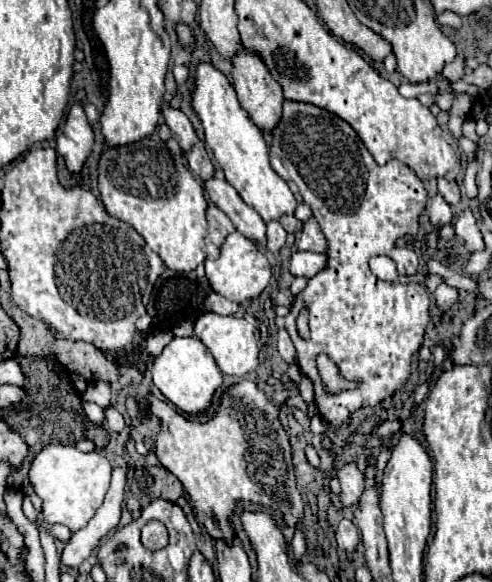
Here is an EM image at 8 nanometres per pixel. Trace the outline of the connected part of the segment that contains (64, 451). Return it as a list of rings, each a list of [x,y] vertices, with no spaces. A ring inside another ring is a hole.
[[[45,446],[31,462],[29,482],[35,488],[35,494],[43,502],[43,520],[47,524],[63,524],[71,532],[81,530],[95,516],[97,508],[103,504],[105,492],[111,480],[111,464],[105,456],[97,452],[79,452],[73,446]]]

